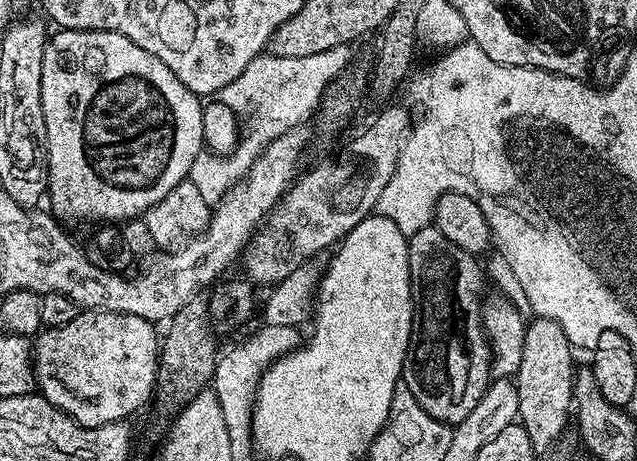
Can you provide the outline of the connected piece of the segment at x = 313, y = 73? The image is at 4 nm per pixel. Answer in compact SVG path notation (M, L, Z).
M344 46L333 50L321 50L321 54L309 54L309 58L277 58L270 54L260 54L257 58L253 58L253 62L249 62L249 66L245 66L245 70L241 70L241 74L237 74L237 78L233 78L233 82L229 82L229 86L219 91L217 98L241 121L241 135L234 152L227 155L201 154L193 162L189 179L195 183L207 204L212 206L218 204L219 199L247 175L253 162L257 162L257 158L267 149L269 142L281 138L281 134L289 130L287 116L304 116L310 121L314 117L314 112L316 115L327 89L332 87L338 81L335 79L342 74L351 51L350 47Z

